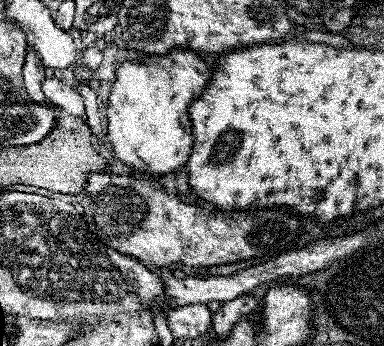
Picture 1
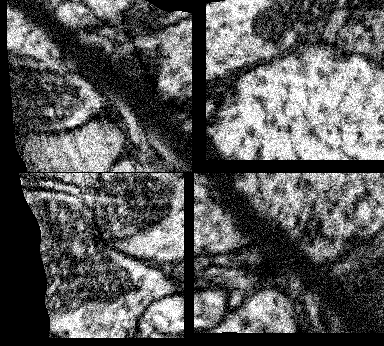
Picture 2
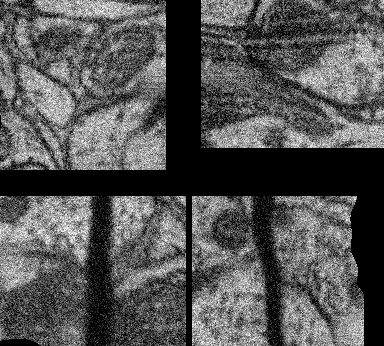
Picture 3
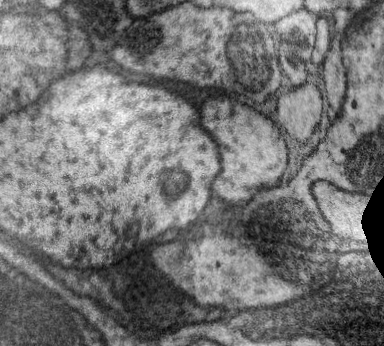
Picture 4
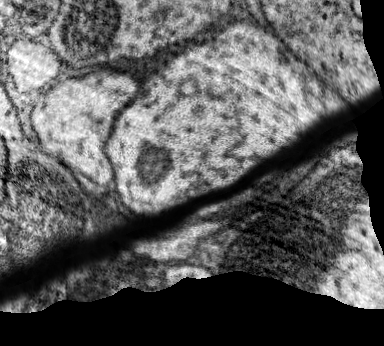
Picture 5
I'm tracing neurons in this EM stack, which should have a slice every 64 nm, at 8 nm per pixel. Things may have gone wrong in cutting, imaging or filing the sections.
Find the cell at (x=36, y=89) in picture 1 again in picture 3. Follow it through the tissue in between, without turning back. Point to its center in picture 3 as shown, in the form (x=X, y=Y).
(x=4, y=67)

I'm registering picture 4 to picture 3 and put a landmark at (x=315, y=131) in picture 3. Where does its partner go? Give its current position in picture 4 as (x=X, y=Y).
(x=264, y=336)

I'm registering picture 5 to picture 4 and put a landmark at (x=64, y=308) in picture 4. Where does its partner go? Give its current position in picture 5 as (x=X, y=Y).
(x=256, y=219)

